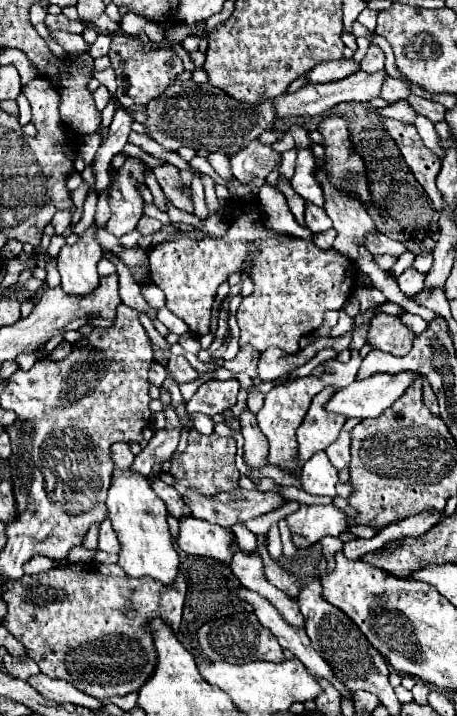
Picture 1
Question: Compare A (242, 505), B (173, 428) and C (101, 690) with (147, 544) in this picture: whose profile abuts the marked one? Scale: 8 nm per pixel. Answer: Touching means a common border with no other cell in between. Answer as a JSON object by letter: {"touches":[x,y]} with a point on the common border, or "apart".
{"A":"apart","B":{"touches":[138,472]},"C":{"touches":[148,576]}}

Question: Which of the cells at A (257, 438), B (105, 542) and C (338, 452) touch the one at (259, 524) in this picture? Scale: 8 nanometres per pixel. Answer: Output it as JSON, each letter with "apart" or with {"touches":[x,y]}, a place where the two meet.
{"A":"apart","B":"apart","C":"apart"}

